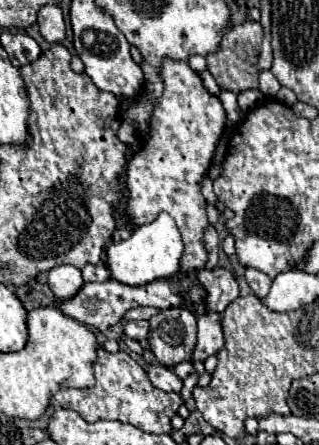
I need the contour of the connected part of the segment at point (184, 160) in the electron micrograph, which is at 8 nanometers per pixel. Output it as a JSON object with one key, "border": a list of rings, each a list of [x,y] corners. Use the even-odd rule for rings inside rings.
{"border":[[[163,58],[161,80],[165,88],[161,98],[155,100],[151,122],[143,138],[143,148],[135,152],[135,156],[127,164],[129,196],[125,214],[129,216],[133,226],[143,226],[153,222],[157,214],[167,212],[175,220],[185,244],[181,270],[185,270],[185,274],[195,274],[197,270],[205,268],[209,258],[203,242],[209,220],[201,184],[225,128],[225,108],[221,106],[221,100],[217,96],[207,92],[203,80],[195,70],[191,70],[187,62]]]}

